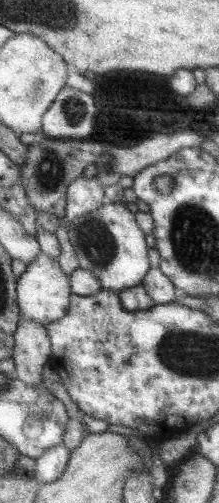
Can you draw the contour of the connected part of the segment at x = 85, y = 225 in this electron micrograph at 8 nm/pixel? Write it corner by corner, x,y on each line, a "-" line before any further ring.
104,202
98,209
74,218
68,224
68,242
74,248
78,267
92,272
104,290
118,292
130,286
141,284
148,272
148,246
144,233
136,225
134,213
127,206
118,203

